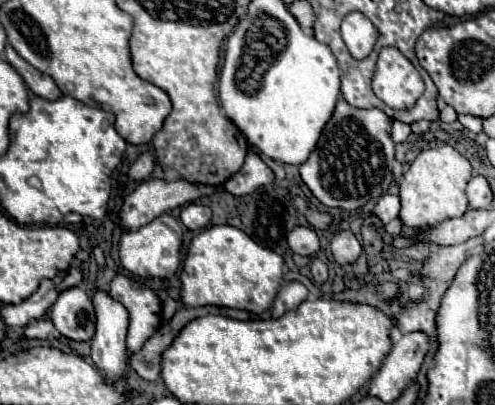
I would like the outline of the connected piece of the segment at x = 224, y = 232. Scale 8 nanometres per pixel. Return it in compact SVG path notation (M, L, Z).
M215 225L197 233L189 245L181 271L181 301L191 307L217 305L243 309L255 315L265 313L283 279L283 257L257 245L249 235L231 225Z

